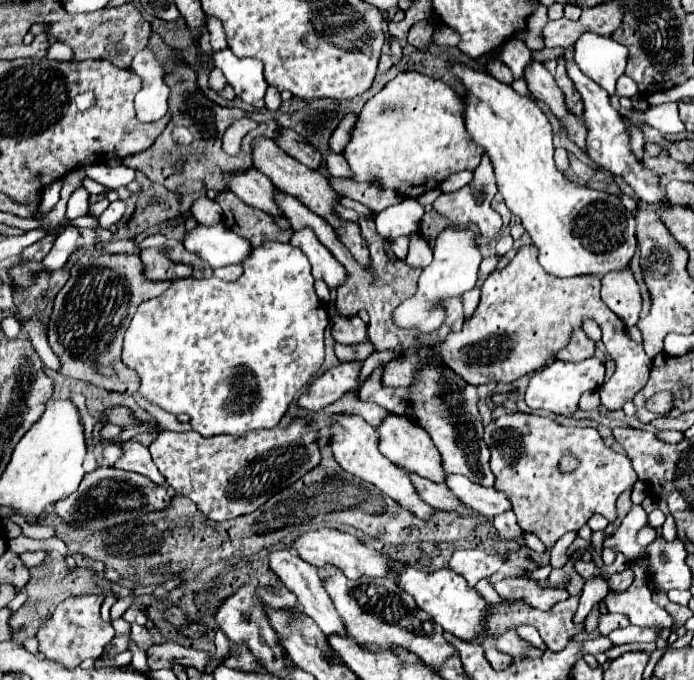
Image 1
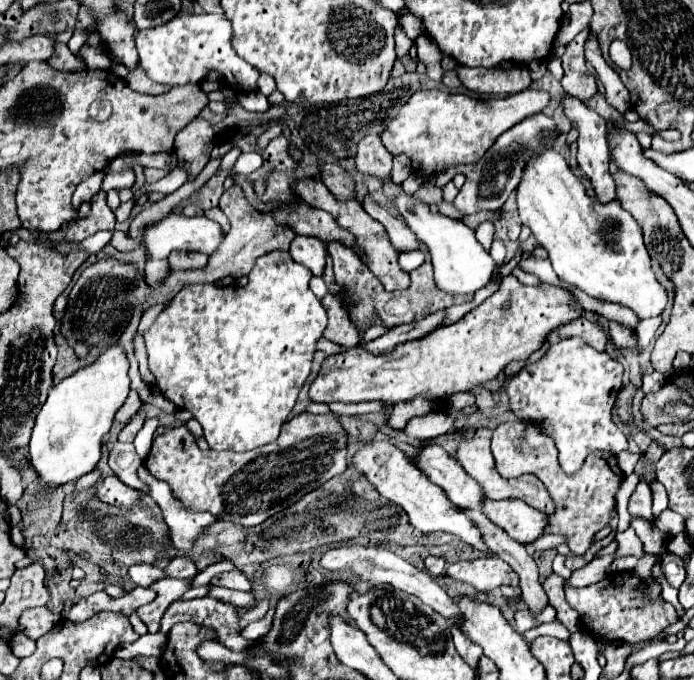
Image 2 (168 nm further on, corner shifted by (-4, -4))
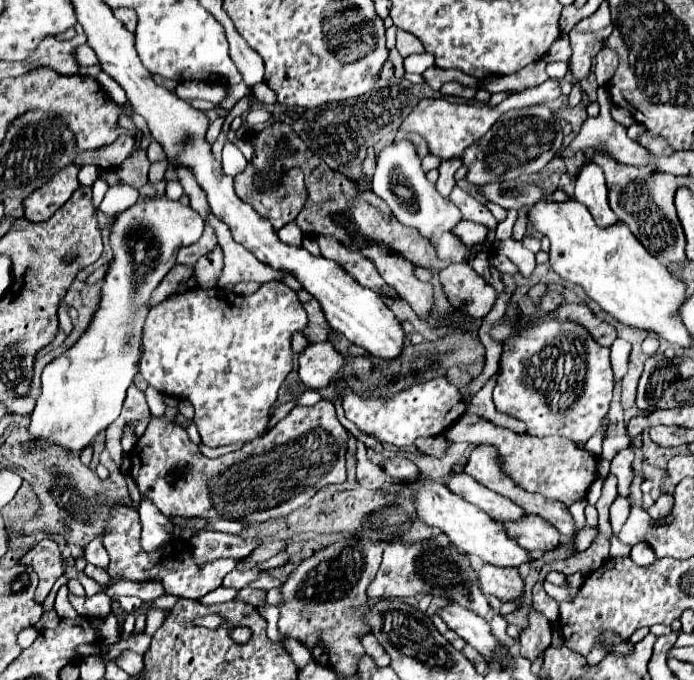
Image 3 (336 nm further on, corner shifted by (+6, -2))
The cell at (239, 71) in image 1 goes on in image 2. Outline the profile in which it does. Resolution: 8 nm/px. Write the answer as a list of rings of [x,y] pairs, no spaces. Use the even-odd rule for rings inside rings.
[[[180,14],[162,26],[142,30],[136,36],[140,68],[158,84],[190,84],[200,82],[208,70],[218,70],[226,86],[238,92],[256,92],[260,72],[244,62],[230,44],[232,28],[224,14]]]

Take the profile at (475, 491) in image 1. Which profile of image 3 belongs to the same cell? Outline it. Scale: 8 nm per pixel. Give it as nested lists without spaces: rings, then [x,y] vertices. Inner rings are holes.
[[[528,514],[526,520],[518,520],[518,524],[504,524],[510,528],[510,536],[518,536],[518,544],[530,552],[550,552],[560,546],[562,534],[552,524],[546,524],[546,520],[540,516]]]

